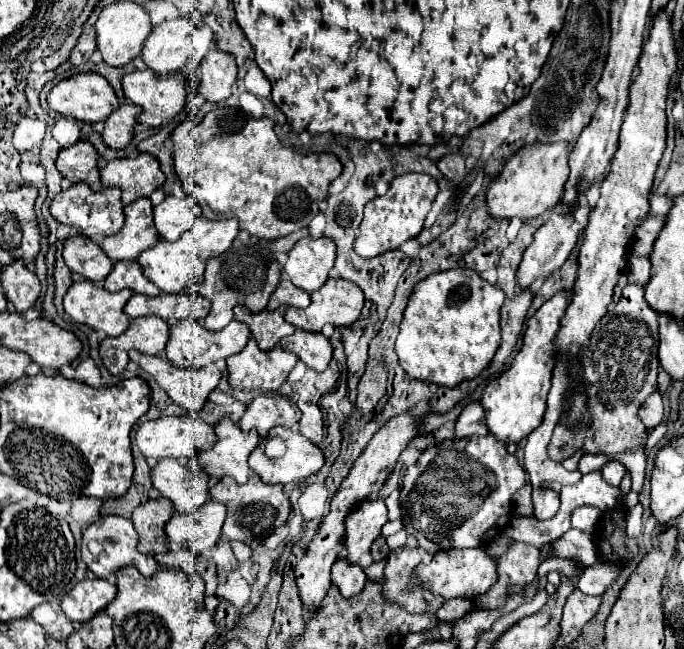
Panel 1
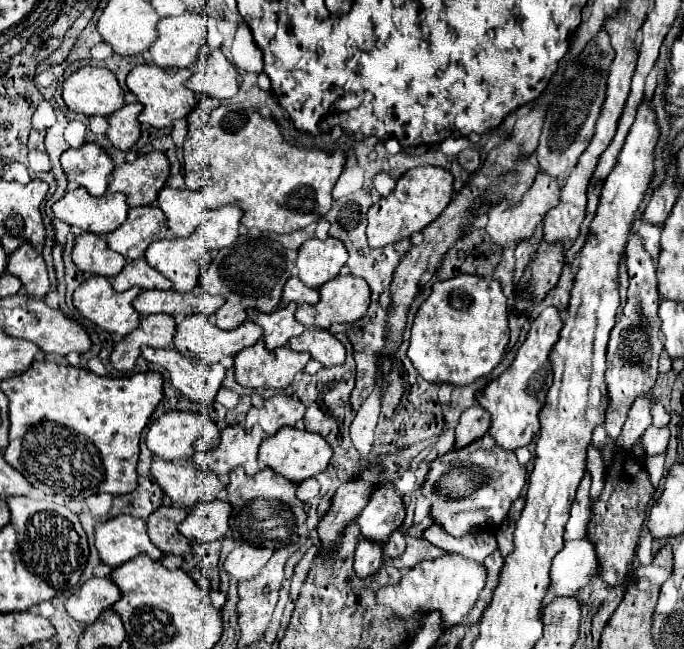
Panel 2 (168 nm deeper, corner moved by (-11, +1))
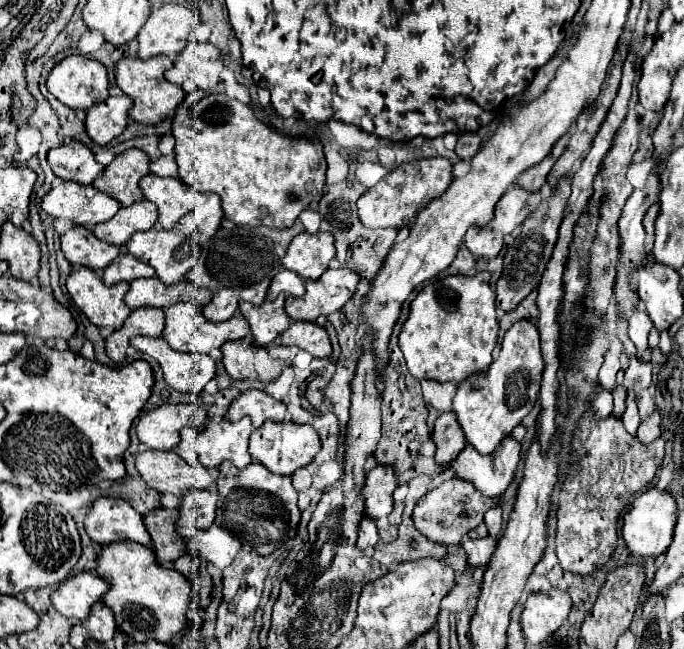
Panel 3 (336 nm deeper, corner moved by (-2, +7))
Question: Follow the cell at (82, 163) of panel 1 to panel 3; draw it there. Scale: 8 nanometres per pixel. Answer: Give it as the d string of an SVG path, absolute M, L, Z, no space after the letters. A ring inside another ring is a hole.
M82 142L62 144L48 152L48 164L52 172L62 180L74 180L78 184L92 184L94 178L104 170L96 160L90 148Z

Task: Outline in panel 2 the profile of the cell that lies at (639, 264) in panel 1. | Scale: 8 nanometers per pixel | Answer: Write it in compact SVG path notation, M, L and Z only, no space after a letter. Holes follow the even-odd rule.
M637 224L637 232L643 238L645 252L653 260L657 260L659 258L659 236L661 236L661 228L651 228L651 224Z

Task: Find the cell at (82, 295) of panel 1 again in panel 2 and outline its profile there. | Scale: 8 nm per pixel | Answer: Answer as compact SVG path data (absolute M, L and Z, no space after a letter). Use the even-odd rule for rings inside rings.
M93 276L93 278L85 280L85 282L75 290L75 294L73 294L73 304L75 304L75 308L77 308L85 318L89 318L91 322L95 322L99 328L107 330L109 334L125 336L125 334L129 334L131 330L135 330L137 324L139 324L139 318L141 318L141 316L139 316L139 314L135 312L135 308L133 308L133 300L135 300L139 294L141 294L141 288L131 288L131 290L119 294L119 292L113 290L113 286L109 284L107 278L103 278L103 276Z

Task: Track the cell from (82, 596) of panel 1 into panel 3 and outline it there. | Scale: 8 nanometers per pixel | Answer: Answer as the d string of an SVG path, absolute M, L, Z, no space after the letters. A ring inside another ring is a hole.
M80 572L76 576L66 578L52 594L52 606L72 622L82 622L90 606L98 602L108 592L108 582L100 578L96 572Z

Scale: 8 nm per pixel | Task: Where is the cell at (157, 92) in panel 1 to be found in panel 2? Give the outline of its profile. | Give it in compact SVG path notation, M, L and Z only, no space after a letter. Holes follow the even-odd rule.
M139 64L127 74L127 88L137 96L143 104L143 112L139 114L141 124L149 124L153 128L171 128L173 120L187 118L189 112L197 106L195 92L185 86L193 72L189 68L157 68L153 64Z

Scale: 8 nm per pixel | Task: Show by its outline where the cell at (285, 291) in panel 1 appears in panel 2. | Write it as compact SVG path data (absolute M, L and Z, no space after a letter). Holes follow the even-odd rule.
M289 278L285 288L283 288L283 298L281 298L285 304L289 302L297 302L297 304L317 304L319 302L319 292L317 290L311 290L307 288L299 278Z

